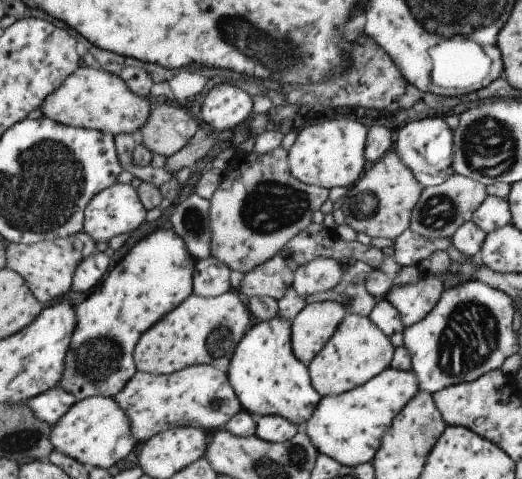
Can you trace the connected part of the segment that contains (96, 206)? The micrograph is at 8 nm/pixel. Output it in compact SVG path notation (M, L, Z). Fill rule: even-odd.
M117 182L97 194L89 203L84 221L84 231L96 241L111 241L117 235L139 229L143 225L143 221L147 219L147 210L146 207L143 207L139 193L133 185Z

